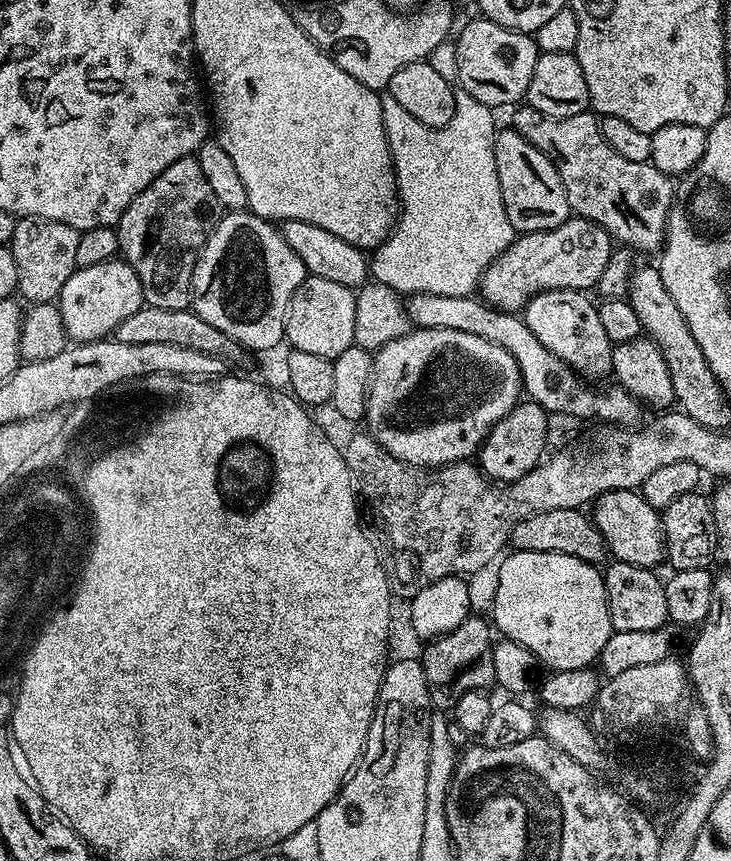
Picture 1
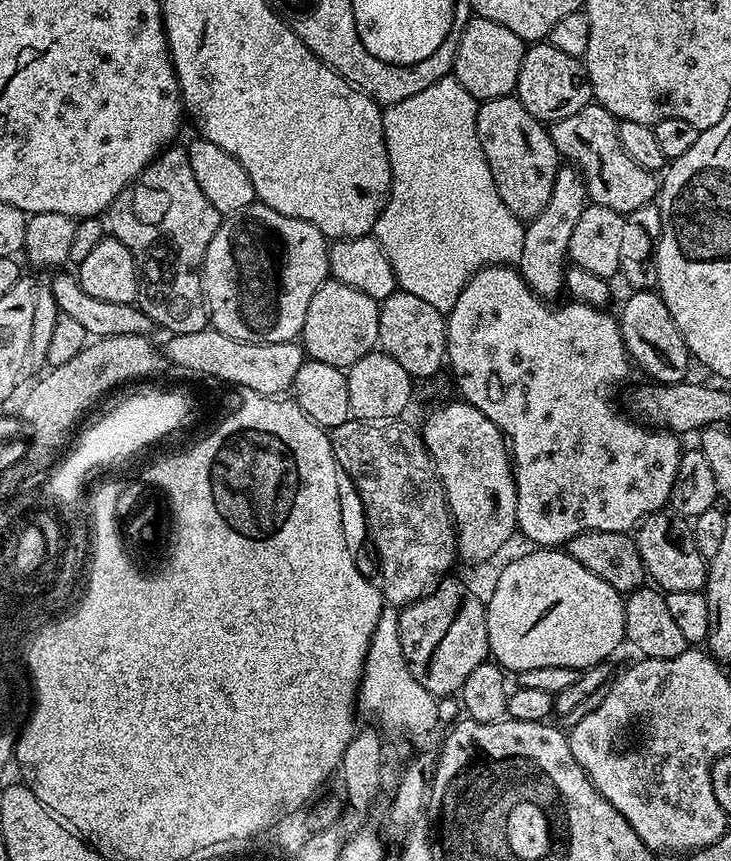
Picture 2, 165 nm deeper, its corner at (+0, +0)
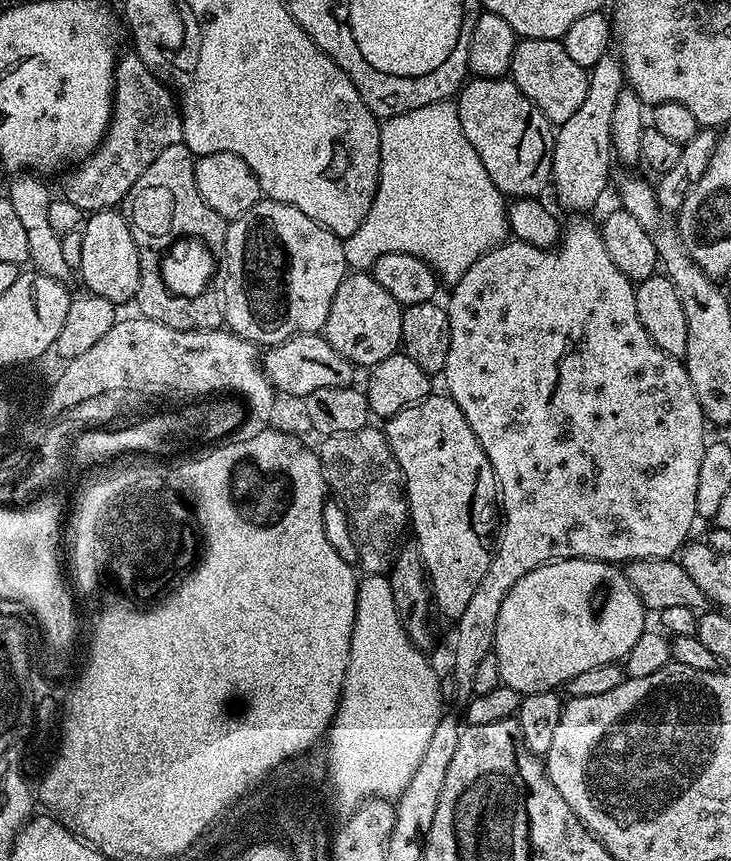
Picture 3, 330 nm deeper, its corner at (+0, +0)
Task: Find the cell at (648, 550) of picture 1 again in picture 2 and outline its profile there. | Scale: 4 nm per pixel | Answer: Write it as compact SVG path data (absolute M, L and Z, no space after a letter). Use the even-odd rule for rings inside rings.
M661 510L640 521L634 532L644 571L659 591L701 591L708 582L708 566L692 537L691 523L671 510Z

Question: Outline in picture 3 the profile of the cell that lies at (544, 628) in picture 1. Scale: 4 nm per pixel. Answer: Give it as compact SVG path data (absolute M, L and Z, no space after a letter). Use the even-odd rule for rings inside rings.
M554 560L551 564L543 564L530 570L530 574L518 578L518 582L506 594L506 598L502 602L502 610L498 610L494 654L498 658L503 687L512 688L524 696L529 696L535 692L556 692L563 689L568 680L574 678L574 674L583 674L593 666L623 661L630 654L631 647L634 646L639 636L646 631L644 615L646 615L646 609L643 602L638 598L638 594L634 594L634 586L630 586L630 582L624 577L623 571L617 565L602 560Z

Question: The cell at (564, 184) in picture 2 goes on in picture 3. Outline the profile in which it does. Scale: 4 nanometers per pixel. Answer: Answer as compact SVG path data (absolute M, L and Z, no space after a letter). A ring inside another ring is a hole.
M609 54L598 58L598 62L588 72L588 89L586 99L578 111L564 124L555 129L554 150L552 151L551 191L556 191L556 200L568 214L584 214L600 200L604 191L609 191L608 175L614 165L614 149L612 147L612 122L614 106L618 102L618 94L626 86L624 63L619 55Z

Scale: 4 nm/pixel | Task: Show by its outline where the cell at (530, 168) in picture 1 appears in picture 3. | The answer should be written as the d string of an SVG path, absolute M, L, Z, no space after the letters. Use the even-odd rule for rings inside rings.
M502 76L469 79L454 103L462 130L466 138L470 138L470 146L478 150L478 158L482 158L482 166L486 166L490 182L494 182L505 197L536 198L543 188L549 187L556 141L554 125L526 94L522 94L522 90L518 90L512 79Z

